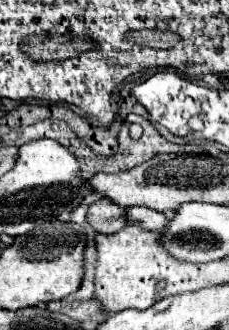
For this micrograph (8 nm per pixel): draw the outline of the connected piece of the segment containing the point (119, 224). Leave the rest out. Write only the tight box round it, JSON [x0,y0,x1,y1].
[87,198,127,234]

